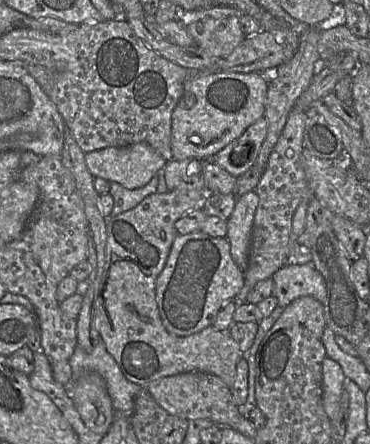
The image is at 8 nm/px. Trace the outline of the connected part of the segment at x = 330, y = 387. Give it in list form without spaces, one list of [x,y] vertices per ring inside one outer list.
[[[326,357],[322,362],[322,402],[331,421],[337,417],[345,382],[340,364]]]

